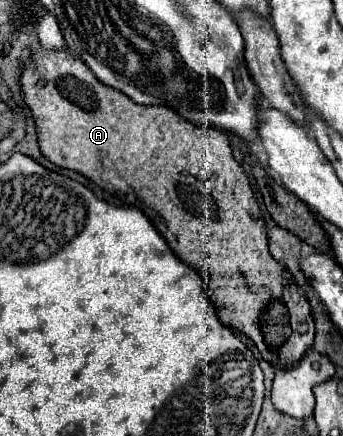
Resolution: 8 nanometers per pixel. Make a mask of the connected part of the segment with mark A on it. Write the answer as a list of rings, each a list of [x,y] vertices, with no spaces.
[[[35,50],[31,54],[31,60],[35,62],[35,66],[23,70],[21,88],[27,106],[35,116],[41,152],[55,166],[75,170],[109,192],[123,192],[125,204],[141,208],[167,240],[171,250],[185,264],[201,272],[205,280],[205,294],[213,298],[219,320],[225,326],[237,328],[241,334],[257,342],[257,332],[261,332],[263,316],[267,314],[271,302],[283,300],[291,318],[293,334],[279,350],[279,366],[291,368],[301,360],[301,356],[313,350],[315,322],[309,302],[303,290],[285,272],[285,266],[279,264],[269,252],[267,224],[261,216],[249,178],[243,166],[233,156],[227,134],[217,128],[199,128],[195,124],[189,124],[165,106],[133,104],[133,100],[129,100],[119,90],[101,84],[95,74],[83,64],[83,60],[77,60],[73,54],[69,54],[69,50]]]

